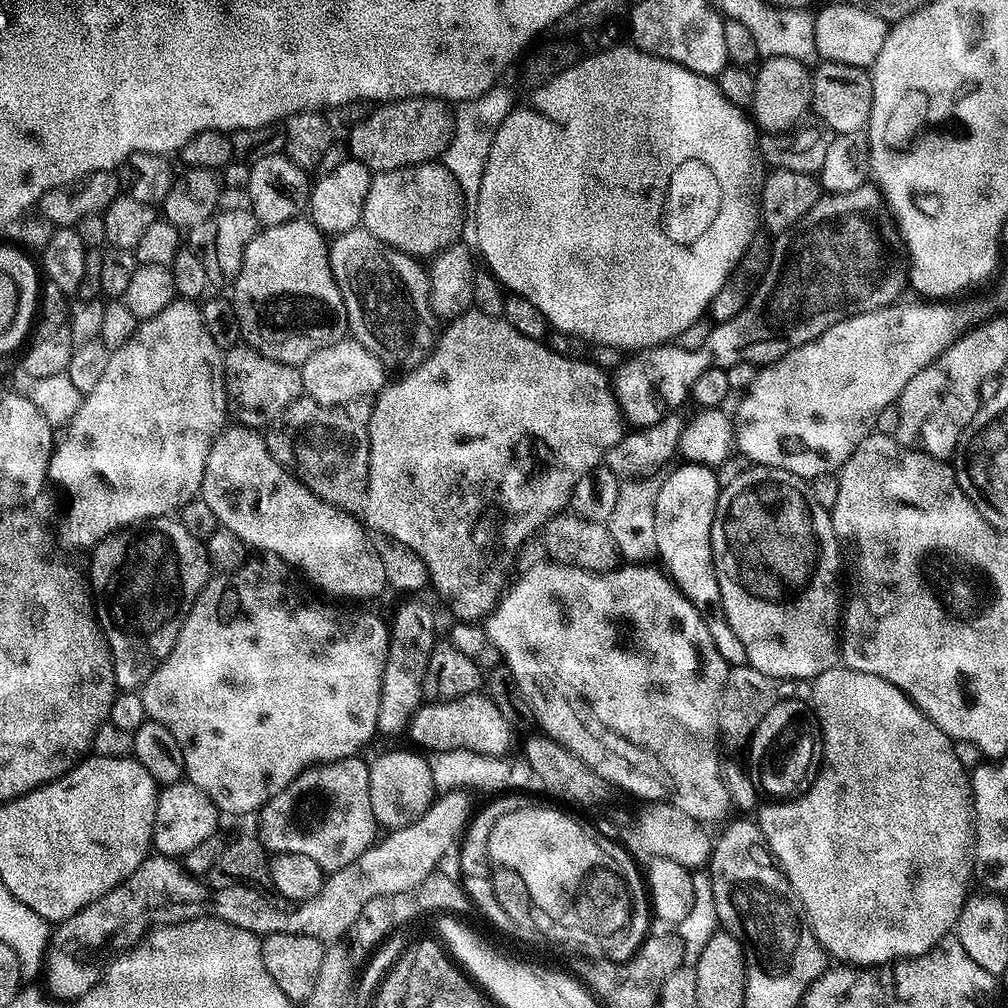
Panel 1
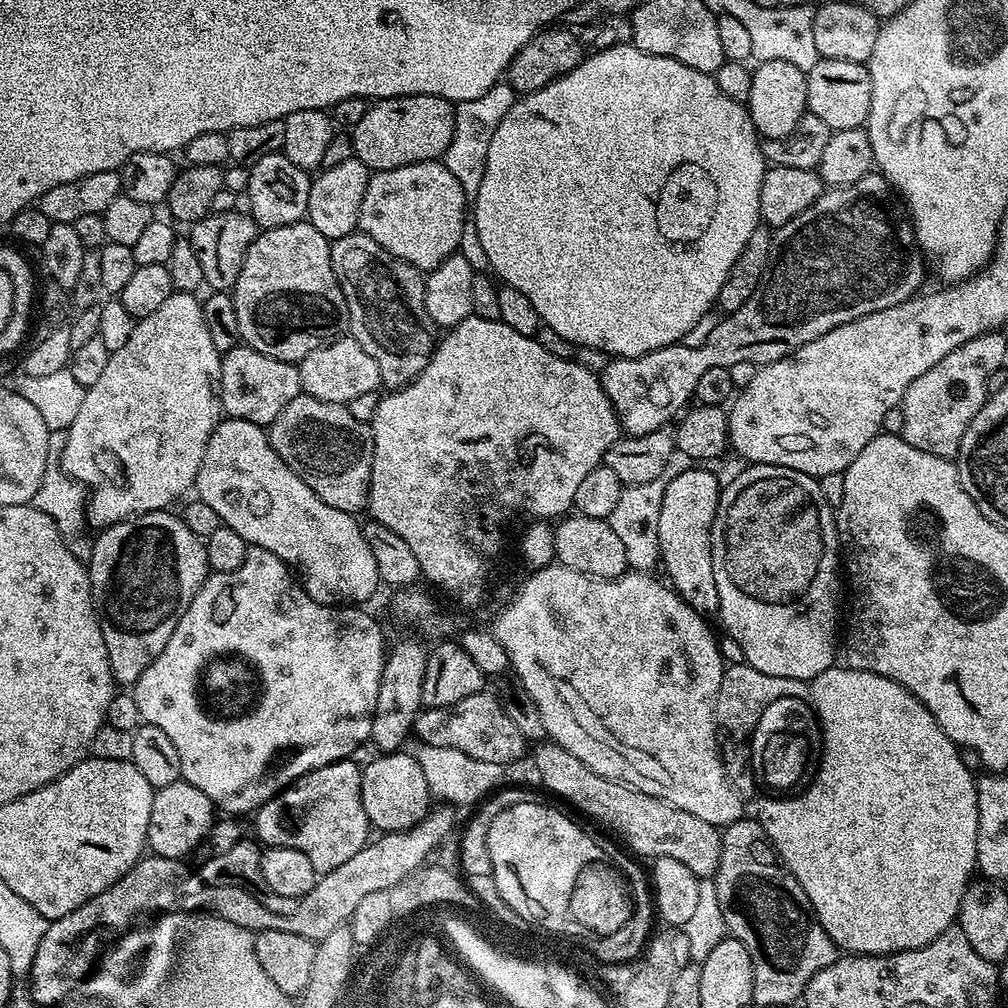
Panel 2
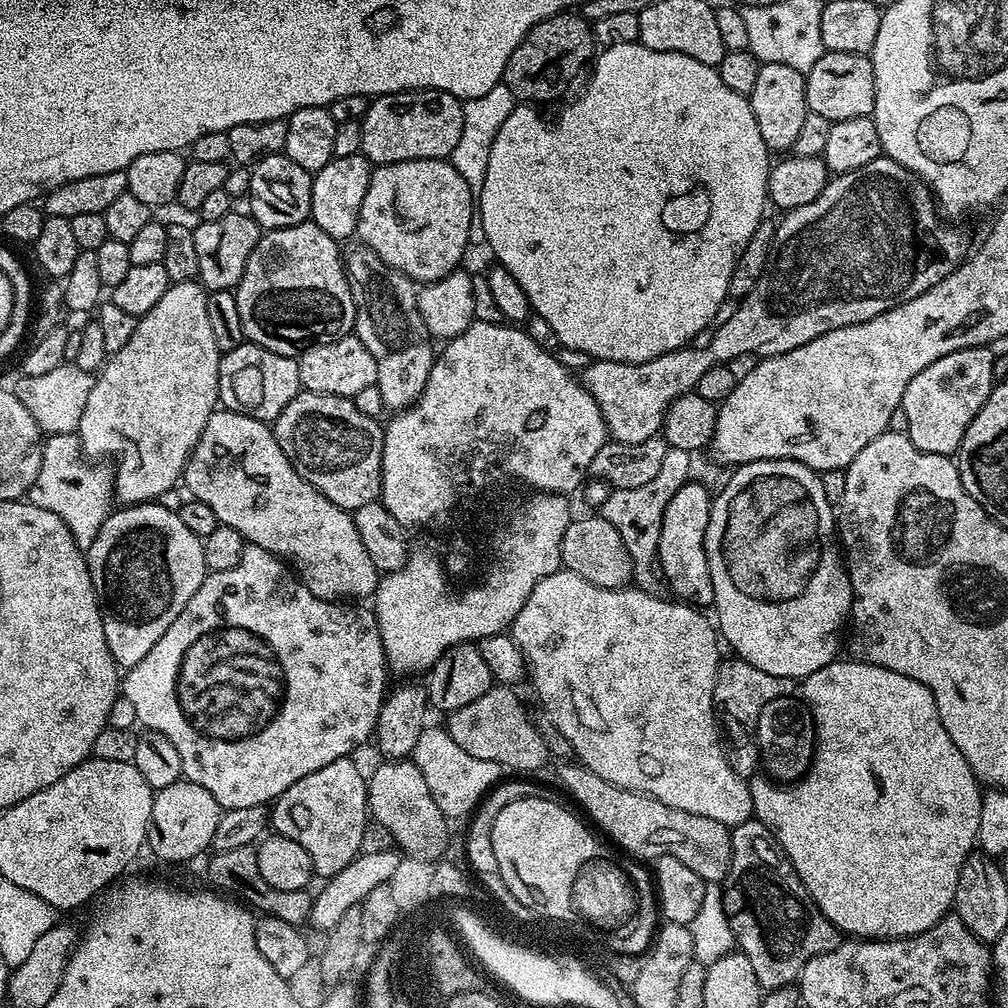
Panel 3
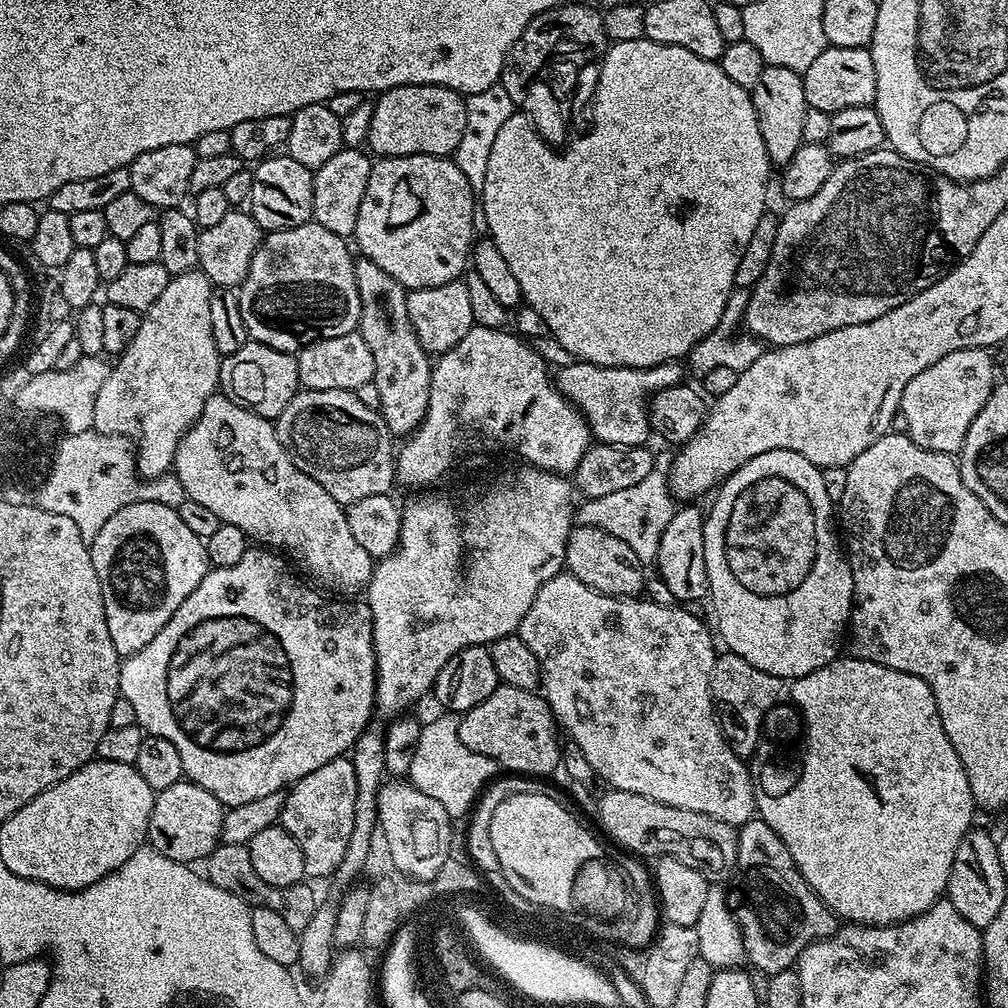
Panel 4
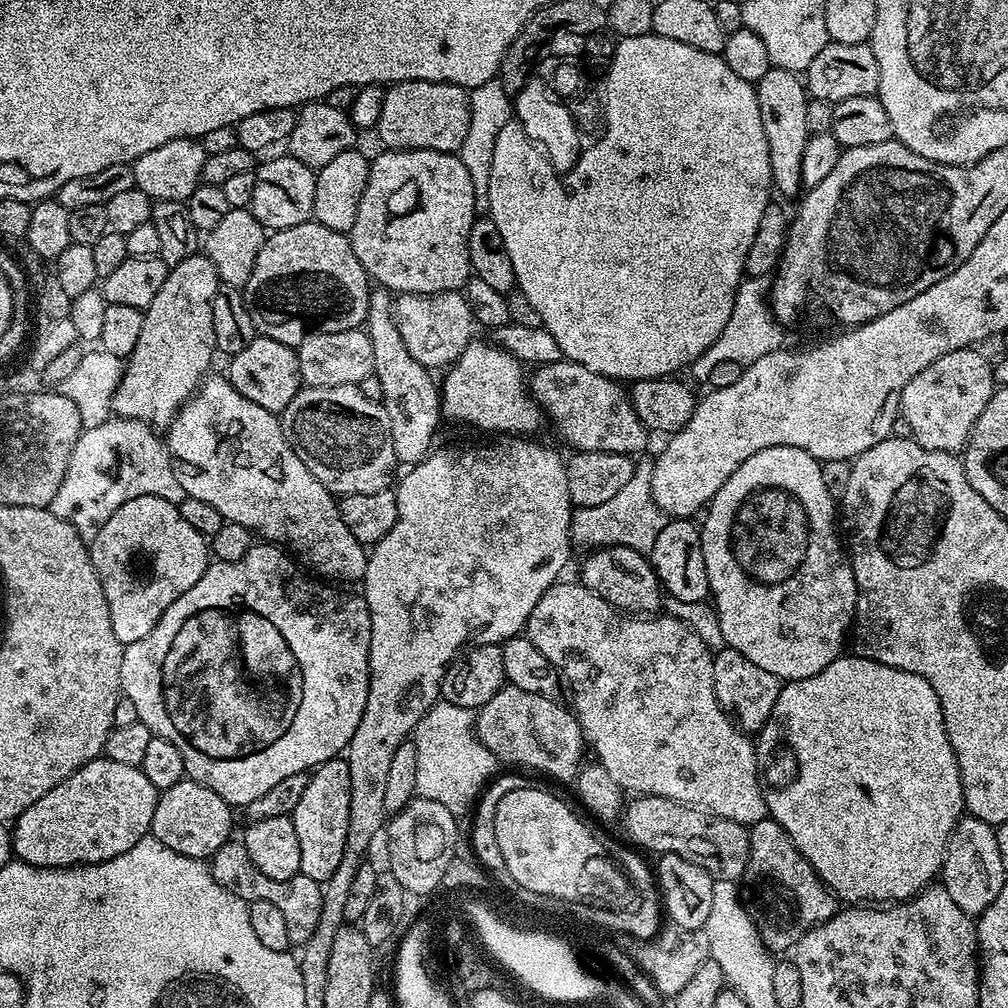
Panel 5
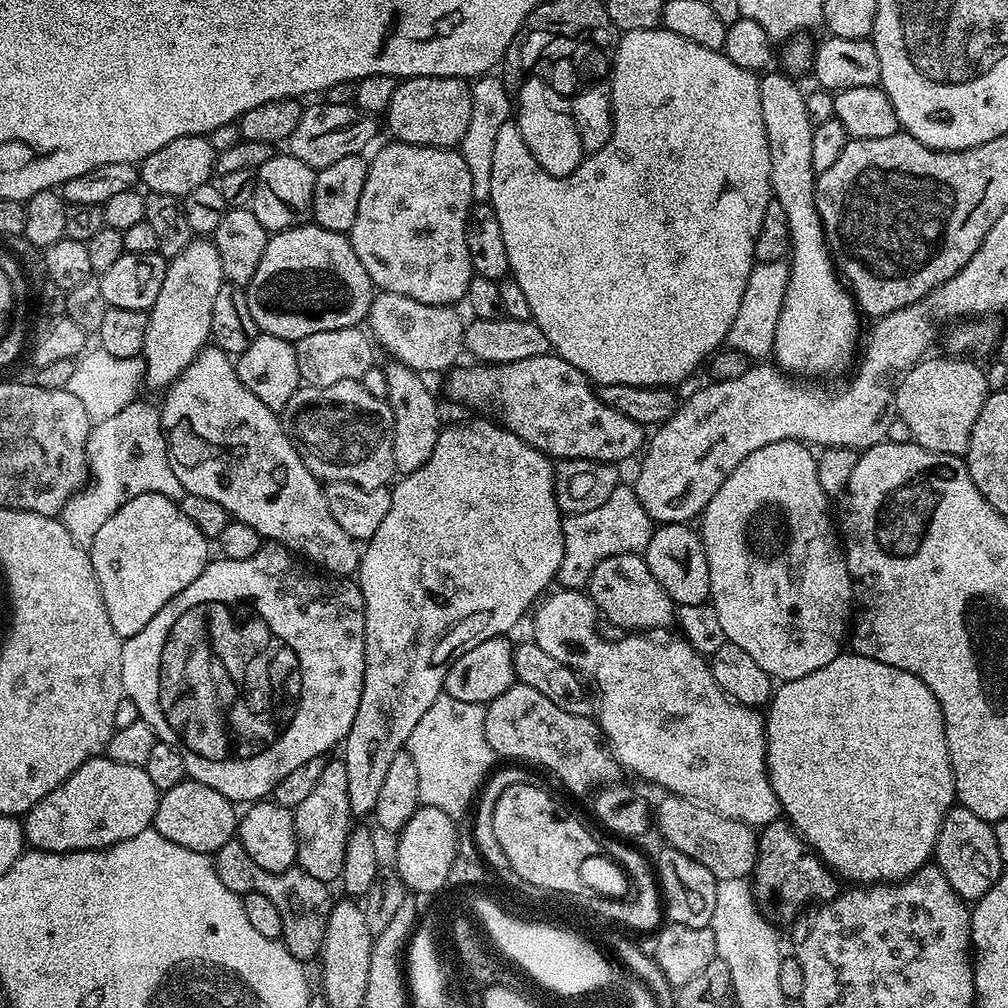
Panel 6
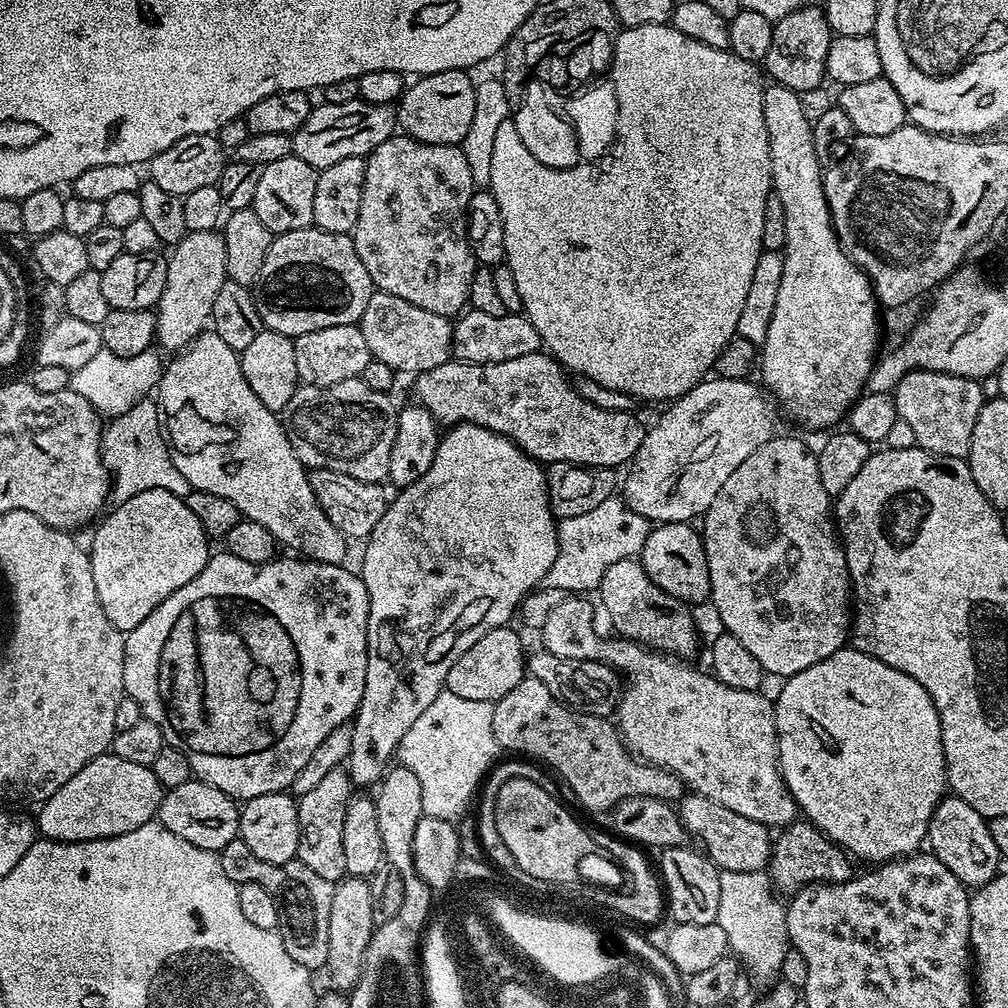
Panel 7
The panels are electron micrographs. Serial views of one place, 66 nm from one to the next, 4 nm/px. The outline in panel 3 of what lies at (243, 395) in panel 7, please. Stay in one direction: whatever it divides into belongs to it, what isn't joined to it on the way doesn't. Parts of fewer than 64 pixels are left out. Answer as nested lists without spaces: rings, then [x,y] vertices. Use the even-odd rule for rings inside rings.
[[[213,412],[184,467],[182,480],[192,491],[189,492],[191,499],[206,502],[221,524],[234,526],[248,544],[262,546],[262,550],[291,565],[314,595],[337,602],[360,602],[363,596],[371,597],[375,593],[378,573],[374,562],[370,562],[370,554],[366,554],[366,546],[362,546],[362,538],[358,538],[352,513],[334,506],[330,498],[310,486],[310,482],[294,470],[290,458],[286,458],[282,446],[278,446],[275,431],[265,421],[241,412]]]

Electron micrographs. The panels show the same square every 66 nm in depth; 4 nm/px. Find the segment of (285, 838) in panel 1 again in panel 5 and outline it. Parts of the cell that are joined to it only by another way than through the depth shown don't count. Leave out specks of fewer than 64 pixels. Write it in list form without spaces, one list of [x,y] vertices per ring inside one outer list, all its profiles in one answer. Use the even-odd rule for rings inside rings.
[[[337,758],[320,764],[309,775],[306,790],[291,814],[302,853],[300,875],[325,881],[338,870],[346,850],[346,830],[350,826],[350,766],[347,759]]]

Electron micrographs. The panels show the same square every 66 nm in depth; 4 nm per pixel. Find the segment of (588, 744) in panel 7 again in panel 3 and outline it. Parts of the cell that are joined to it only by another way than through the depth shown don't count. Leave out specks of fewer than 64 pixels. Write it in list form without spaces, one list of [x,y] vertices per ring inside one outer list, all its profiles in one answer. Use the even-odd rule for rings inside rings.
[[[494,686],[482,694],[482,698],[470,702],[470,706],[462,706],[458,710],[447,713],[446,730],[466,754],[474,754],[474,758],[482,758],[486,762],[494,762],[501,769],[513,768],[516,774],[536,774],[544,763],[550,760],[549,745],[544,745],[538,729],[532,725],[524,704],[515,696],[508,686]]]

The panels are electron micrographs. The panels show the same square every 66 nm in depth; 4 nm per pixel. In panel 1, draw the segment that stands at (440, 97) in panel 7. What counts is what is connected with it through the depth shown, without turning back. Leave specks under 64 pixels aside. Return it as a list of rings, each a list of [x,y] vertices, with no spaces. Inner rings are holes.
[[[415,96],[405,100],[389,100],[373,107],[366,122],[358,122],[346,137],[346,152],[349,157],[367,166],[373,174],[389,172],[399,168],[409,168],[415,164],[430,164],[444,155],[449,138],[452,136],[452,112],[443,100],[431,96]]]

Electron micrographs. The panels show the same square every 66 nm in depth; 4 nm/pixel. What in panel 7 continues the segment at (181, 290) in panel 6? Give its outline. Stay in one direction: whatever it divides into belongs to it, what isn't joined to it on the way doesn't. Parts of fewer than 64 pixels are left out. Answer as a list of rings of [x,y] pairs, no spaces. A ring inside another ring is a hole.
[[[219,231],[189,232],[171,252],[167,257],[166,290],[162,290],[156,312],[156,340],[165,353],[175,354],[209,327],[214,298],[218,298],[226,279],[226,246]]]

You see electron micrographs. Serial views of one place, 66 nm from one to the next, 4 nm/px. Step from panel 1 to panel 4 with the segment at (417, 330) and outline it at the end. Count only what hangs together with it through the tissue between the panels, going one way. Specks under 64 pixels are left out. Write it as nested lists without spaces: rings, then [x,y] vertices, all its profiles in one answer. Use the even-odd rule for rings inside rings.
[[[363,258],[356,260],[356,281],[360,295],[358,331],[366,346],[370,346],[370,354],[374,354],[376,369],[372,382],[377,384],[381,395],[379,413],[393,437],[407,438],[426,418],[434,364],[422,342],[418,342],[418,334],[414,334],[410,310],[406,310],[408,292],[405,288],[394,282],[394,278],[386,274],[386,270]]]

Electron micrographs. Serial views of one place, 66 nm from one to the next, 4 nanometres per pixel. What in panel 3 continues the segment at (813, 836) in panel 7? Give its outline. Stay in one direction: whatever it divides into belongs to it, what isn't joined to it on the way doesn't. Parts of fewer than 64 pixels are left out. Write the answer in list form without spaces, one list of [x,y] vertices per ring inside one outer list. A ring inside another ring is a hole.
[[[755,818],[735,825],[732,833],[732,861],[727,878],[722,881],[724,907],[731,910],[732,935],[739,951],[750,958],[754,974],[758,974],[761,989],[781,988],[787,984],[796,984],[800,971],[818,954],[826,954],[840,945],[842,934],[818,910],[810,898],[806,886],[792,869],[788,856],[782,846],[770,834],[763,822]]]

